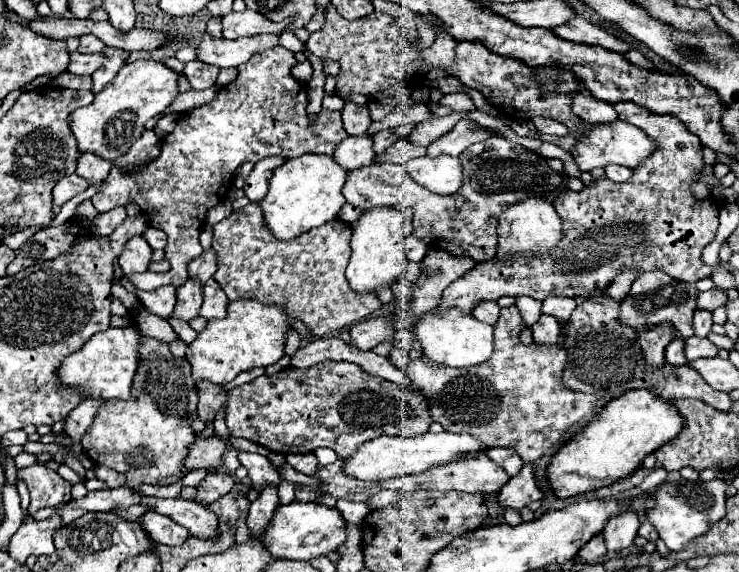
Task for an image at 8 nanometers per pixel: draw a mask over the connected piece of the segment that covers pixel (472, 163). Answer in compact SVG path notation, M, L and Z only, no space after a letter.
M488 137L486 141L470 145L460 155L460 163L464 167L464 183L454 195L430 193L414 183L404 167L396 163L372 163L348 173L344 197L362 211L374 207L410 207L414 213L414 235L426 245L444 249L458 257L488 261L496 255L498 217L506 211L506 207L526 197L544 197L552 203L560 191L568 189L564 173L554 171L546 157L522 145L514 145L504 137Z

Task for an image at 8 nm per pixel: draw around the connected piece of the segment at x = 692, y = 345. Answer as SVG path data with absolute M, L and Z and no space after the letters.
M688 337L684 341L684 357L688 359L688 363L702 359L702 357L714 357L718 353L718 347L714 343L710 343L706 337Z

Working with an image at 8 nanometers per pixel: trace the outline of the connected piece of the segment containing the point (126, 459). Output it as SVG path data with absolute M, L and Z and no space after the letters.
M144 337L132 397L128 401L106 401L84 433L82 447L96 465L106 465L122 473L132 489L140 485L180 483L184 479L190 445L196 439L196 431L190 425L190 421L198 417L196 405L198 393L190 363L176 359L166 343Z

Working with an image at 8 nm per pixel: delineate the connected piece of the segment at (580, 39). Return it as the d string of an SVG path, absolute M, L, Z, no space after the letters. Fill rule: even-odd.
M574 15L568 23L558 25L552 29L554 35L558 35L560 39L572 41L572 43L586 43L586 45L600 45L608 51L614 53L622 53L628 51L628 43L606 33L604 29L592 25L590 21L586 21L582 15Z

